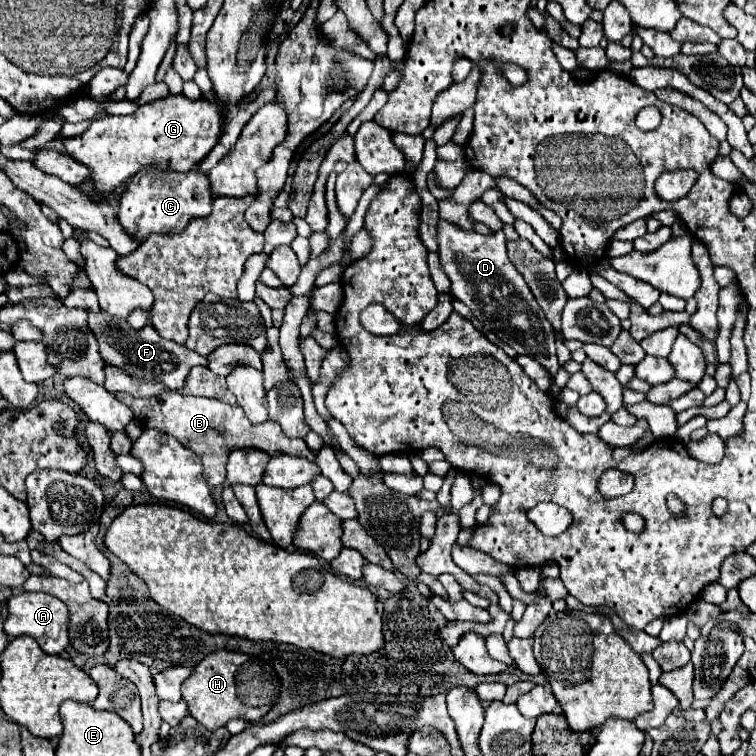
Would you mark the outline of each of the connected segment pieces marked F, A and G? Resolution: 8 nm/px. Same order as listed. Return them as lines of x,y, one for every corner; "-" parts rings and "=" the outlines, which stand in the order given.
100,310
98,314
90,312
90,328
100,340
100,356
118,368
124,368
130,372
130,376
148,380
148,382
162,382
170,390
182,390
184,382
192,370
192,366
206,366
208,360
192,350
188,350
182,344
176,344
172,340
162,338
152,326
142,328
136,332
130,328
130,324
124,324
124,328
116,328
116,324
108,324
108,316
=
22,592
18,596
12,596
8,600
8,618
4,622
4,630
10,638
16,638
20,634
28,634
32,636
40,648
48,654
62,654
68,646
68,622
70,622
70,614
68,614
68,606
58,600
52,594
44,594
44,592
=
170,94
164,100
140,106
128,116
104,116
102,120
92,120
82,134
64,138
64,148
90,168
100,196
108,196
142,168
156,166
160,170
188,172
198,166
218,144
224,132
224,122
226,114
220,104
208,102
206,98
190,100
184,94

